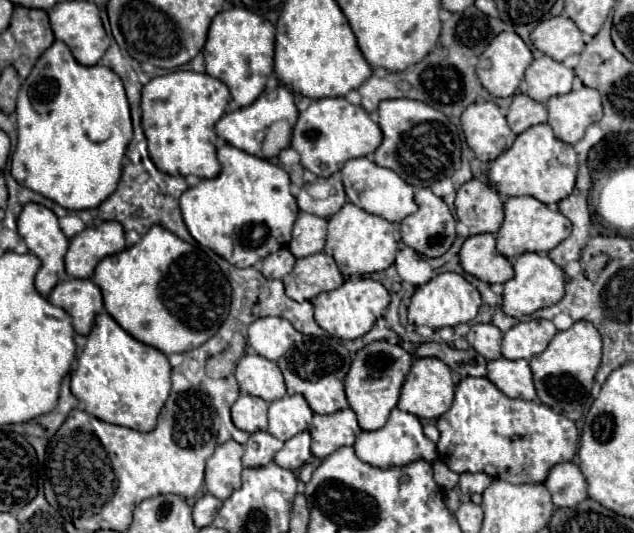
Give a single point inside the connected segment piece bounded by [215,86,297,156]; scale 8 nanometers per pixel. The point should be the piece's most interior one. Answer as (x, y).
(240, 128)

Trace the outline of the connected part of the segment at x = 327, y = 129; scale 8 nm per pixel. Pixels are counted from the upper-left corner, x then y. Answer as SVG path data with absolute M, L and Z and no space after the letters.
M319 98L299 114L299 120L293 128L291 146L299 152L301 164L307 170L311 170L315 176L327 178L339 172L347 160L373 154L381 140L381 128L361 106L353 106L345 98Z

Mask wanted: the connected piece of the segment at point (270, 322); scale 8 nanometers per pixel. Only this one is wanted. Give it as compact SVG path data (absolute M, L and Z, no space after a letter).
M267 316L267 318L257 318L249 324L249 346L263 358L277 362L291 346L295 336L295 328L291 326L289 320L277 318L277 316Z

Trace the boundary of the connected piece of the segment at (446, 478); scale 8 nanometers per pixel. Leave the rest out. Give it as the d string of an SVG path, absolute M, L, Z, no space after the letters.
M435 460L435 462L433 462L433 476L435 476L435 482L437 482L439 486L443 486L445 490L455 488L455 484L459 482L459 474L451 472L441 460Z

